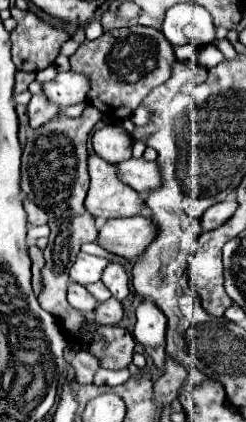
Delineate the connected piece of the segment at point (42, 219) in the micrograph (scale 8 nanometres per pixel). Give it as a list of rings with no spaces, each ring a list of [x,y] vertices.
[[[25,201],[25,211],[27,211],[27,221],[31,225],[45,225],[47,223],[47,215],[41,207],[37,207],[35,203],[31,201]]]

